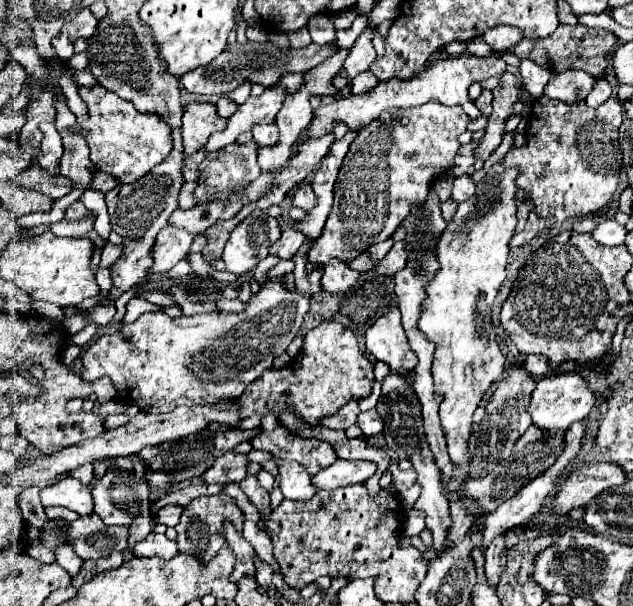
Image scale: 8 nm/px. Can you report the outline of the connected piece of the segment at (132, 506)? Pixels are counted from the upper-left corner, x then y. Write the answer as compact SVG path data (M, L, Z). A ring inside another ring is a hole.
M121 464L119 466L111 466L107 470L107 474L95 484L93 500L95 500L95 514L99 514L101 520L107 526L125 526L131 532L129 546L127 546L125 552L127 552L127 558L133 558L133 554L131 554L133 546L137 542L141 542L143 538L147 538L151 528L153 528L151 514L149 514L147 484L133 474L133 464L129 464L129 468L121 468Z

